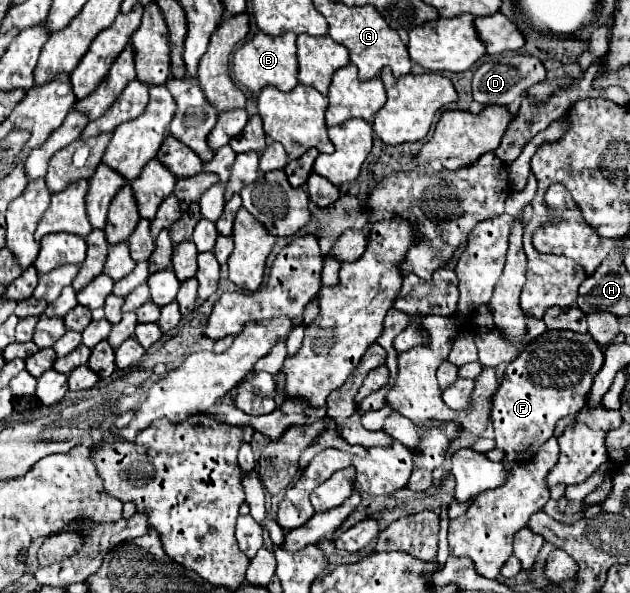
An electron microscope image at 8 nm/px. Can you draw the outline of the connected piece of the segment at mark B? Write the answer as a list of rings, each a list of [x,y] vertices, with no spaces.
[[[255,33],[255,37],[249,43],[243,43],[235,55],[233,55],[233,75],[235,79],[245,85],[249,91],[259,93],[265,85],[273,85],[281,91],[291,91],[297,81],[297,47],[295,47],[295,35],[283,33],[279,37],[269,37],[265,33]]]

